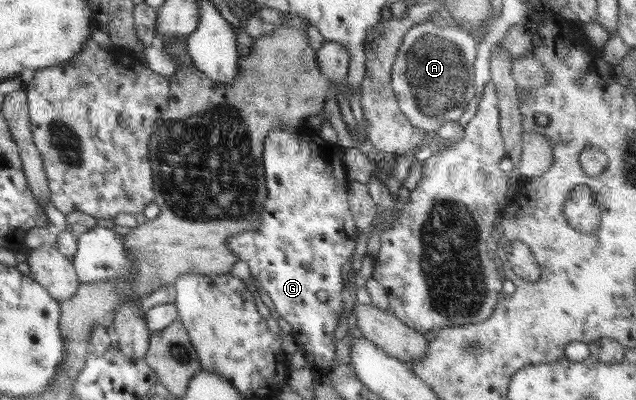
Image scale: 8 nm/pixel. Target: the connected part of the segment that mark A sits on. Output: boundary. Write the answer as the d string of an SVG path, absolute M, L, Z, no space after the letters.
M429 20L407 30L392 66L391 86L399 108L410 124L434 134L445 122L460 120L467 104L475 96L473 62L475 62L477 48L478 43L471 36L471 32L454 23L436 26Z

